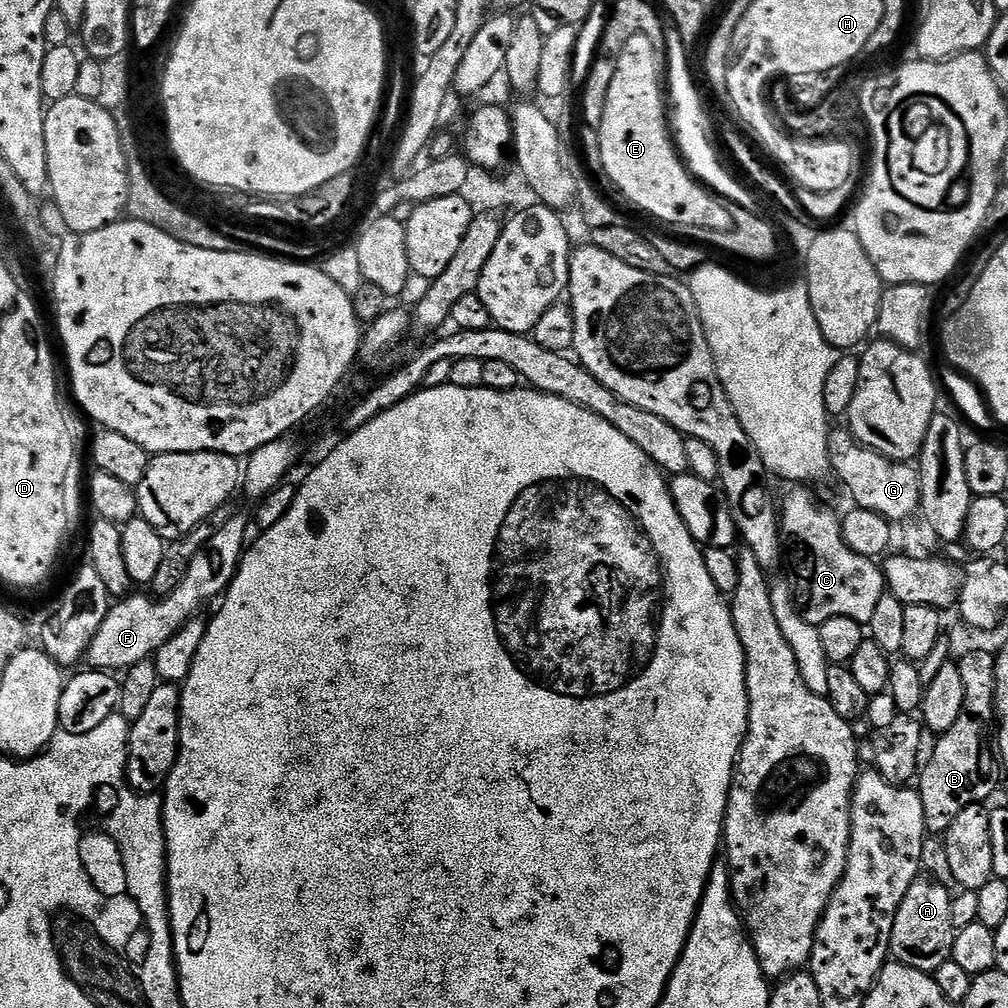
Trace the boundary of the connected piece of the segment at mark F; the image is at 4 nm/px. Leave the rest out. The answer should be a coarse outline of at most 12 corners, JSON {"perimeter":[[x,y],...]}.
{"perimeter":[[236,514],[202,545],[176,590],[117,599],[90,642],[96,670],[149,659],[207,600],[246,551]]}

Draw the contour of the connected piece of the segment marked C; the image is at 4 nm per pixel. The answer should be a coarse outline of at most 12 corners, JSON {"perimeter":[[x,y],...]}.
{"perimeter":[[807,487],[778,528],[800,559],[794,599],[817,626],[867,626],[883,567],[846,546]]}

